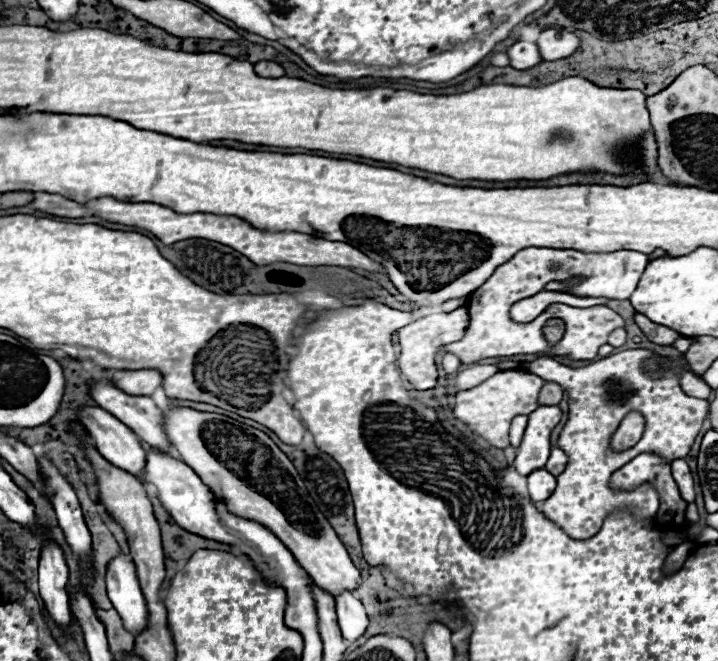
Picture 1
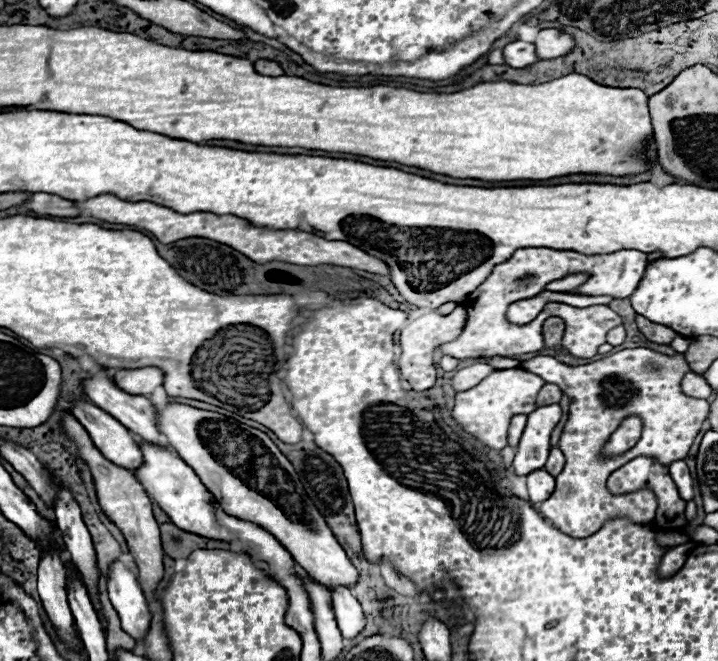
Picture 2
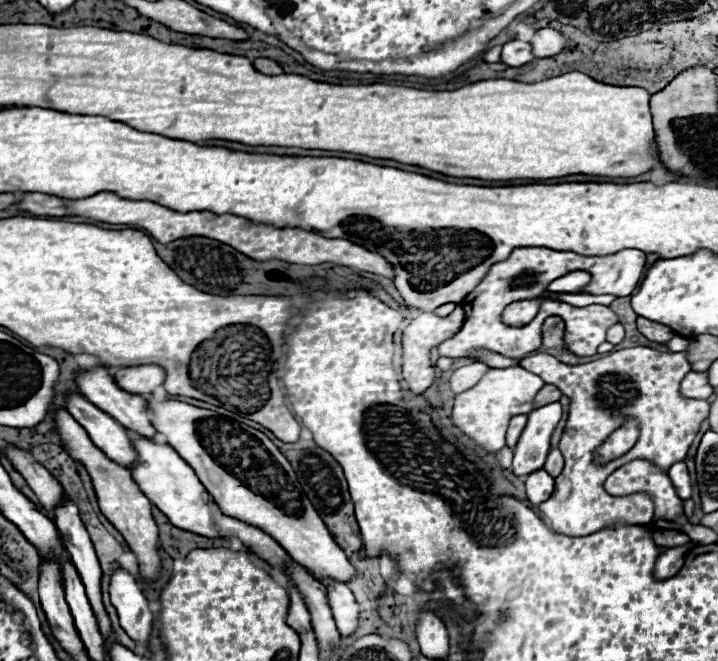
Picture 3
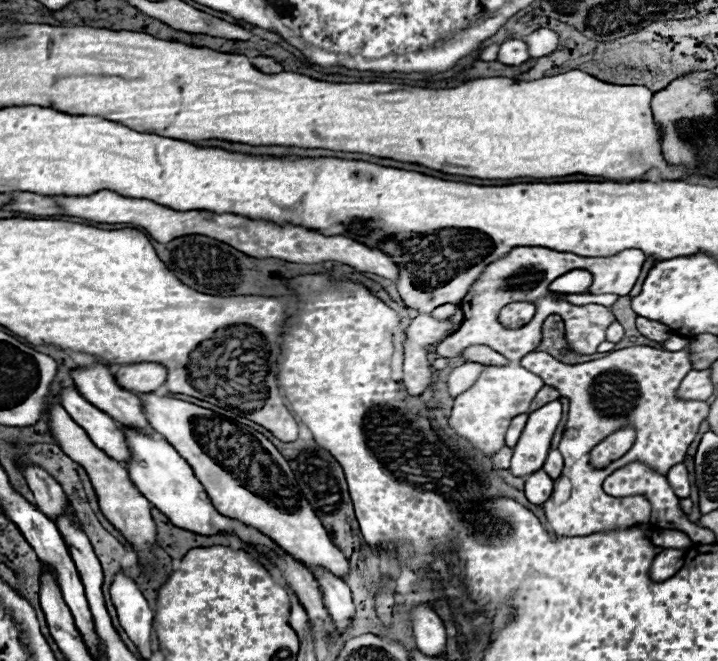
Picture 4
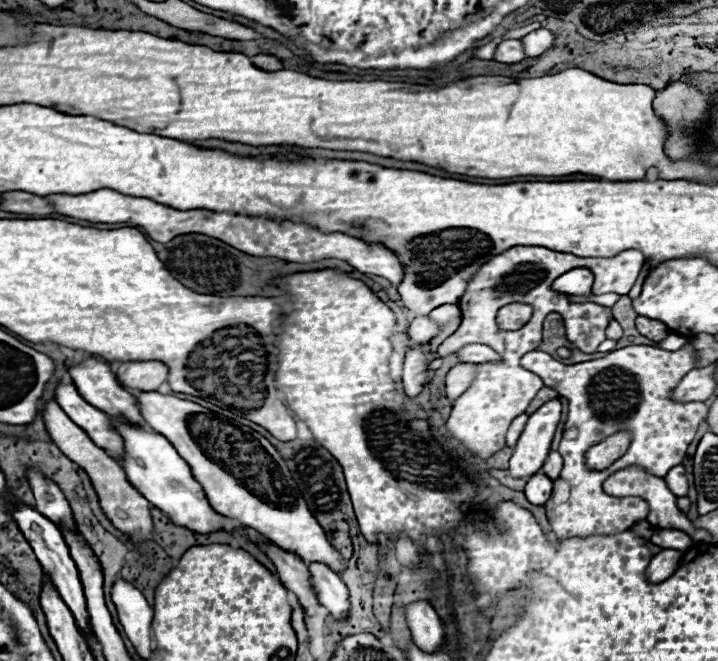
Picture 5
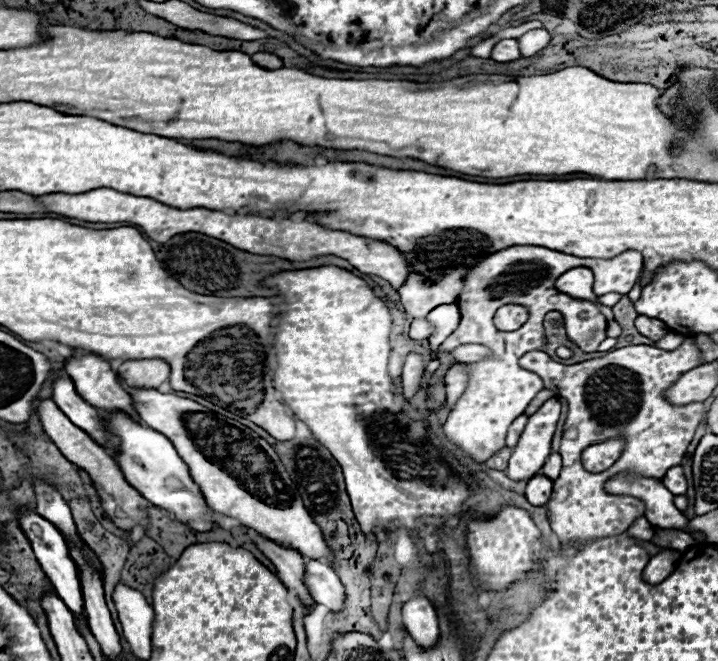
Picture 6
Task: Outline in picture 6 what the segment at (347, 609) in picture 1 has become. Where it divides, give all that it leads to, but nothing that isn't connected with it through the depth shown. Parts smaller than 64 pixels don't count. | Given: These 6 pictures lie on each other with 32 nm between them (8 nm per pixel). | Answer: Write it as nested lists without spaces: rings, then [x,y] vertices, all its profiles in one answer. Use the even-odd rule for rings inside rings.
[[[318,560],[306,562],[306,586],[318,604],[324,604],[332,612],[344,608],[344,586],[328,564]]]

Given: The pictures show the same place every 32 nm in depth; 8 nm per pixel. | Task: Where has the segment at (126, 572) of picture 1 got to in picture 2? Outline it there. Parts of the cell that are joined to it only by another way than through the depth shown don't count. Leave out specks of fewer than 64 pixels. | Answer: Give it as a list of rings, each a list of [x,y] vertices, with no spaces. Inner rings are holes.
[[[120,560],[112,562],[108,570],[108,596],[122,620],[122,628],[136,640],[144,638],[150,626],[148,602],[140,590],[136,574]]]

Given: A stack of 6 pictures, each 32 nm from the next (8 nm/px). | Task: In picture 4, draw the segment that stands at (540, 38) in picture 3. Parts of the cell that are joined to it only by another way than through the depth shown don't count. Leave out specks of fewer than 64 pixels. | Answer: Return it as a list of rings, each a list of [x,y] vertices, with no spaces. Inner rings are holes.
[[[540,28],[528,38],[528,52],[532,58],[536,56],[542,58],[544,54],[552,54],[552,50],[556,52],[558,48],[560,48],[560,36],[554,30]]]

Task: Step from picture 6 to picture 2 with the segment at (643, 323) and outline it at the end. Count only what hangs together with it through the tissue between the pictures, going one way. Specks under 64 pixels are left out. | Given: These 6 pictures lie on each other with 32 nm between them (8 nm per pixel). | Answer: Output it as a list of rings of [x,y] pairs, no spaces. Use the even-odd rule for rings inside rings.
[[[636,316],[636,324],[640,328],[640,332],[650,340],[650,342],[656,342],[656,344],[670,344],[678,334],[674,330],[670,330],[668,326],[660,326],[660,324],[654,324],[650,322],[648,318],[644,316]]]

